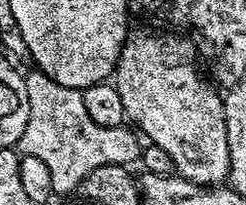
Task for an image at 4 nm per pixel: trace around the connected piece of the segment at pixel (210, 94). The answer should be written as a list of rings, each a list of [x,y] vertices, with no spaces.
[[[165,29],[149,30],[153,31],[130,30],[119,53],[115,82],[119,98],[123,100],[125,118],[149,143],[166,151],[181,178],[202,185],[220,184],[229,177],[225,100],[218,88],[199,70],[197,49],[189,38]]]

